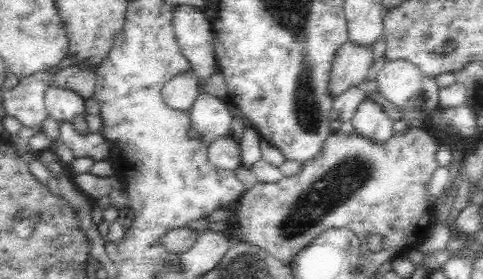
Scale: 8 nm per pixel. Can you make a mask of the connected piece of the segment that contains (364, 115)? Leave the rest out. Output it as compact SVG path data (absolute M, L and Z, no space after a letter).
M370 98L363 99L351 120L354 131L377 144L387 142L394 130L394 120L383 111L383 107Z

